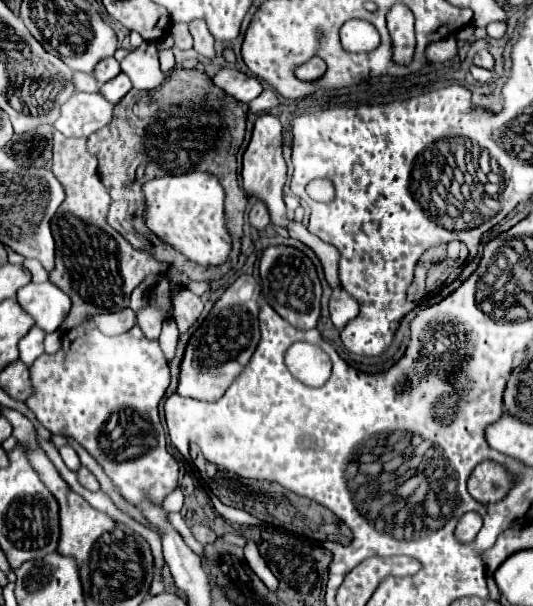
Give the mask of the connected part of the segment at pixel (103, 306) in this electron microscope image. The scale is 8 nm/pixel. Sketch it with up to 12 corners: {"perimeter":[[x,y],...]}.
{"perimeter":[[53,133],[67,197],[51,221],[61,325],[129,307],[165,271],[107,223],[87,139]]}

